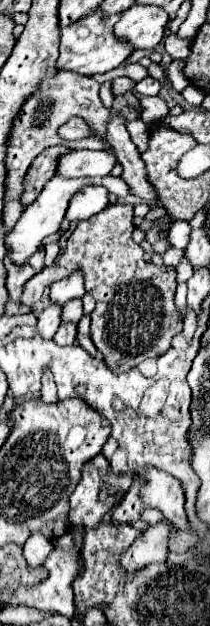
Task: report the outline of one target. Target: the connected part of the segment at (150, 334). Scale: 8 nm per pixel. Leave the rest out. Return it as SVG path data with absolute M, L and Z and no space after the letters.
M113 204L113 206L105 208L103 212L79 222L77 228L73 230L73 234L69 236L67 248L59 256L59 262L55 262L51 268L43 268L39 274L35 274L23 286L23 294L21 294L21 302L31 306L31 304L39 302L45 286L53 284L55 280L63 278L65 274L69 274L75 268L83 270L85 288L97 300L95 312L91 314L91 338L93 338L97 350L103 354L105 364L111 370L115 370L117 366L133 368L147 358L165 354L171 348L173 336L183 330L181 314L173 302L175 290L177 290L177 282L175 282L177 274L175 274L175 270L171 270L167 266L153 266L153 264L143 262L143 248L139 244L135 244L129 236L129 210L133 210L133 204Z

